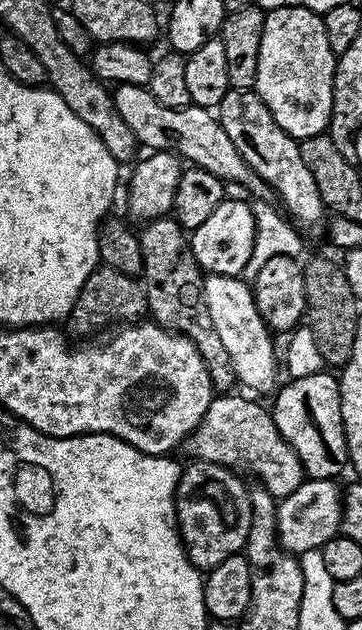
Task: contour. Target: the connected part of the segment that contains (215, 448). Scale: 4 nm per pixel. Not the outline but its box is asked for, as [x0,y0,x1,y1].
[183,392,307,499]

